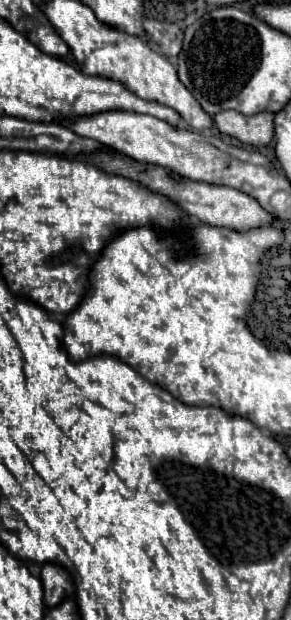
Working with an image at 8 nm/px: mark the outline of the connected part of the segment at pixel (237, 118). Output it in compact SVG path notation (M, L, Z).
M220 111L216 113L214 123L222 135L234 137L244 145L254 145L254 147L268 145L274 135L272 113L258 113L252 117L246 117L238 111Z

